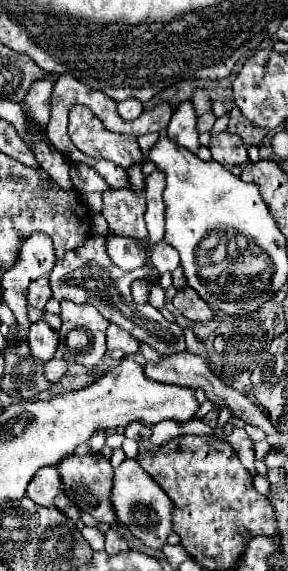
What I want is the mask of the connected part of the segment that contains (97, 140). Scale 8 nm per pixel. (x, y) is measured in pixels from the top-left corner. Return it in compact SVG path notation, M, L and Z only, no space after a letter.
M74 106L70 110L68 134L74 146L84 154L112 160L122 168L144 160L136 136L106 130L86 106Z

